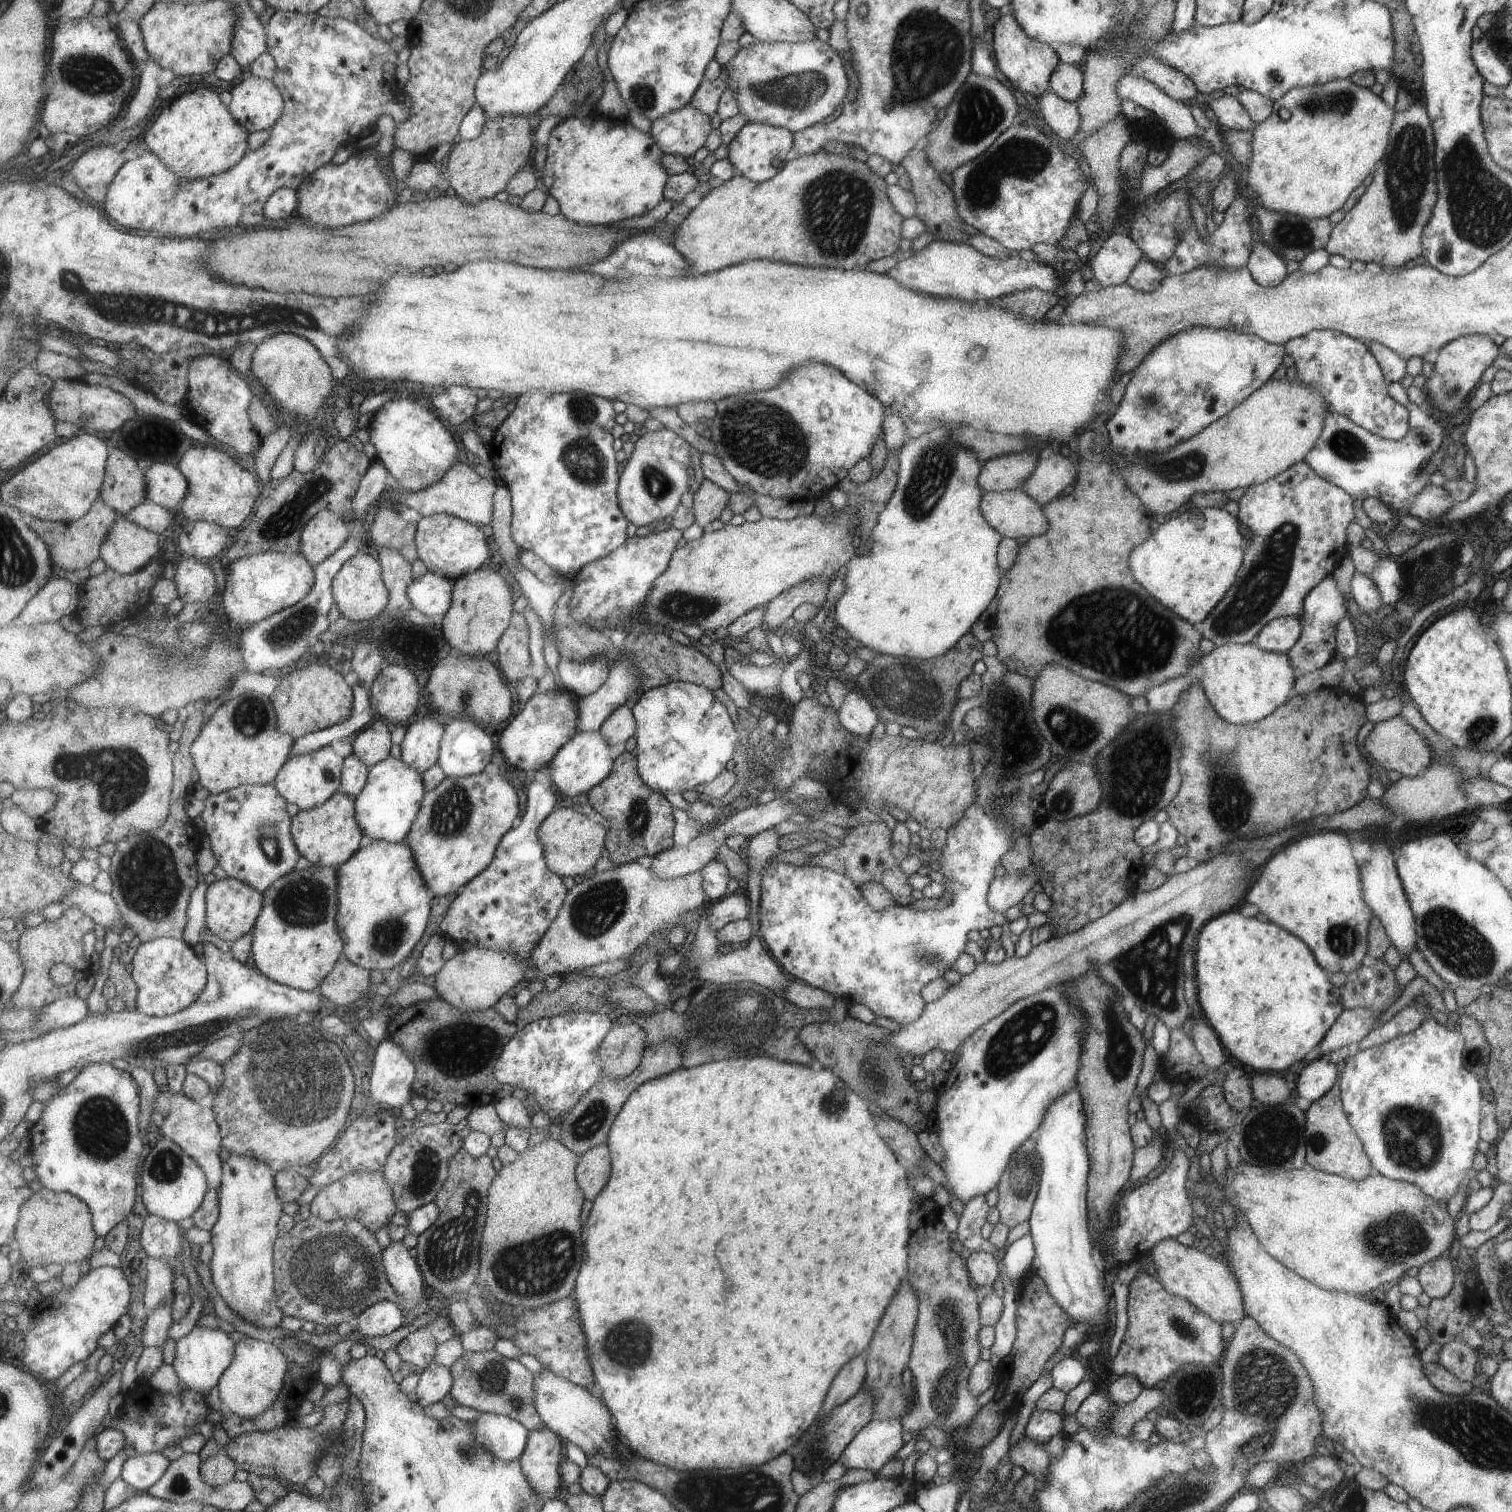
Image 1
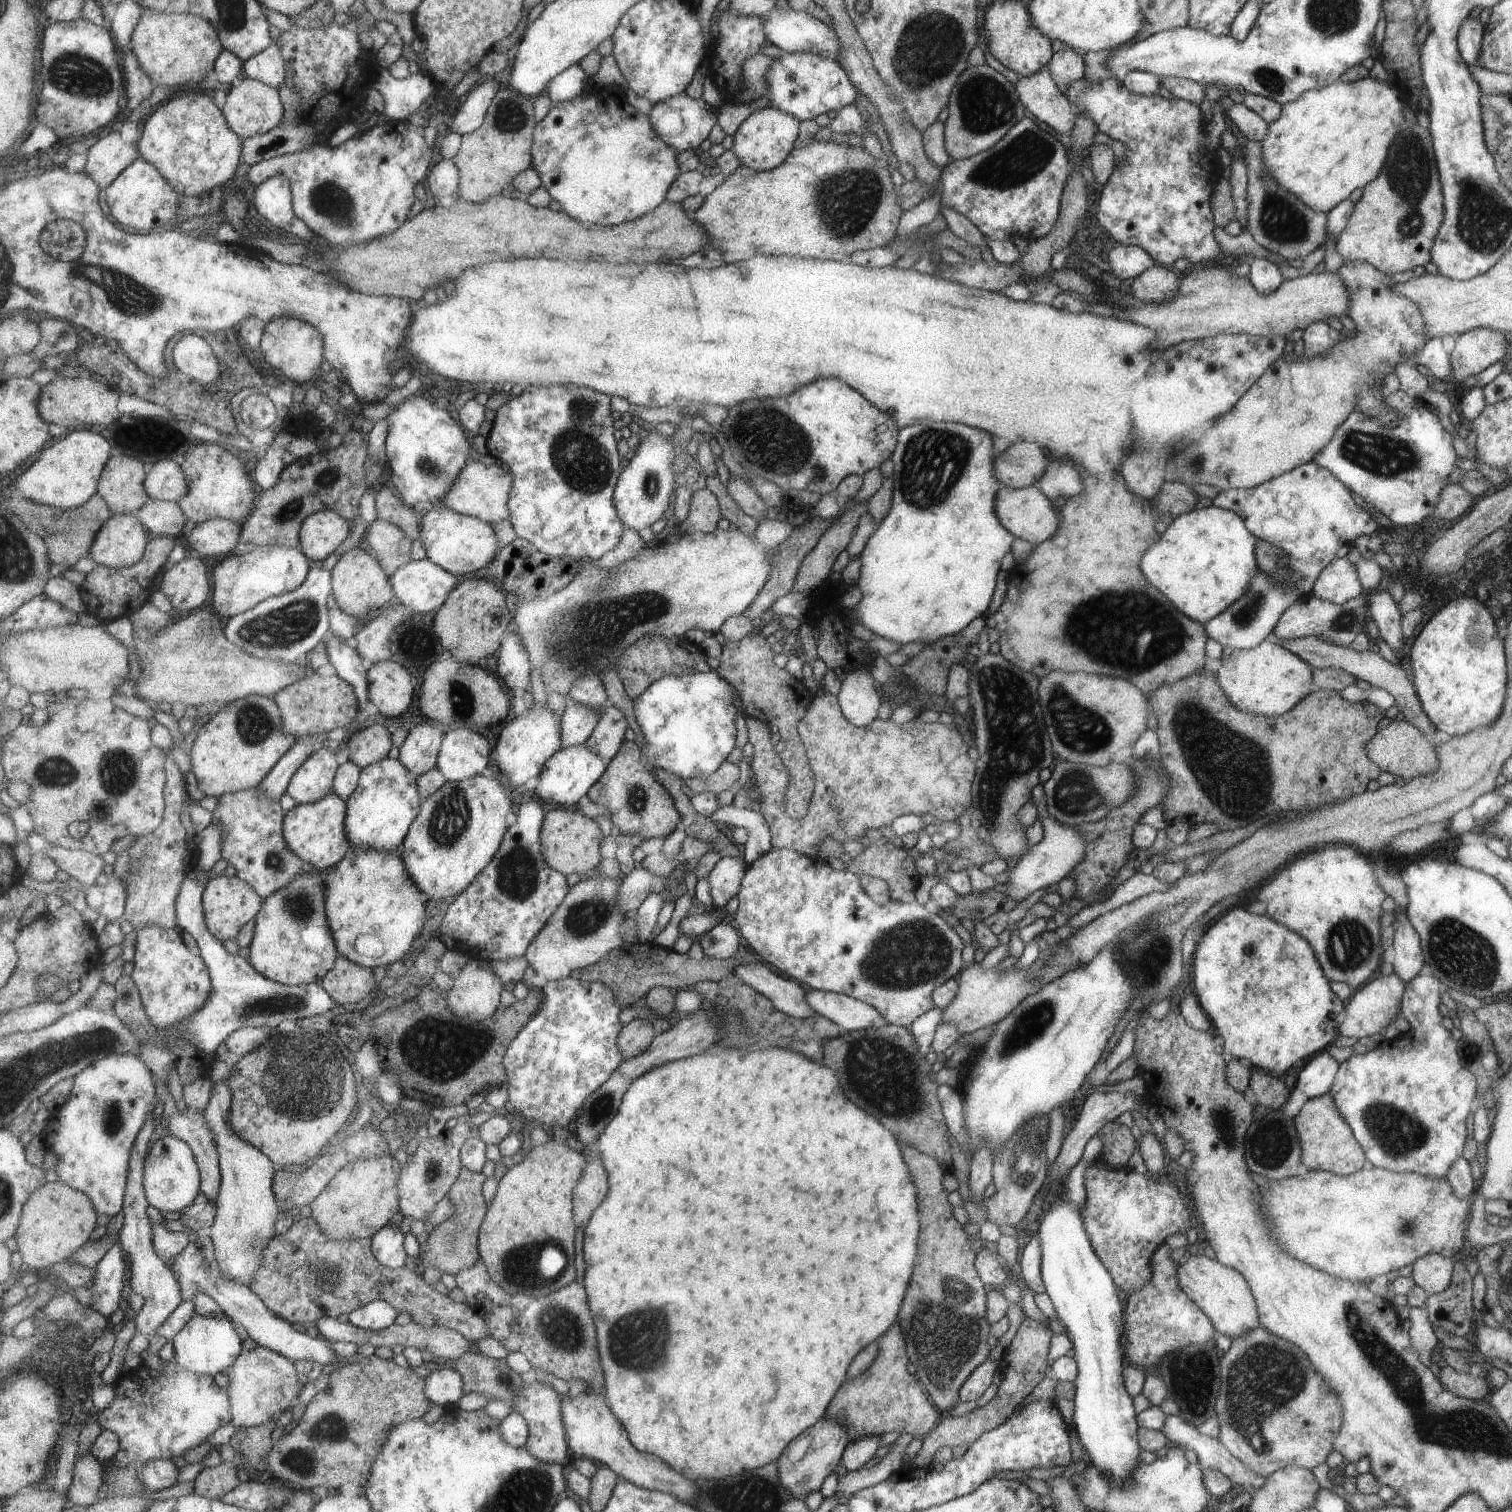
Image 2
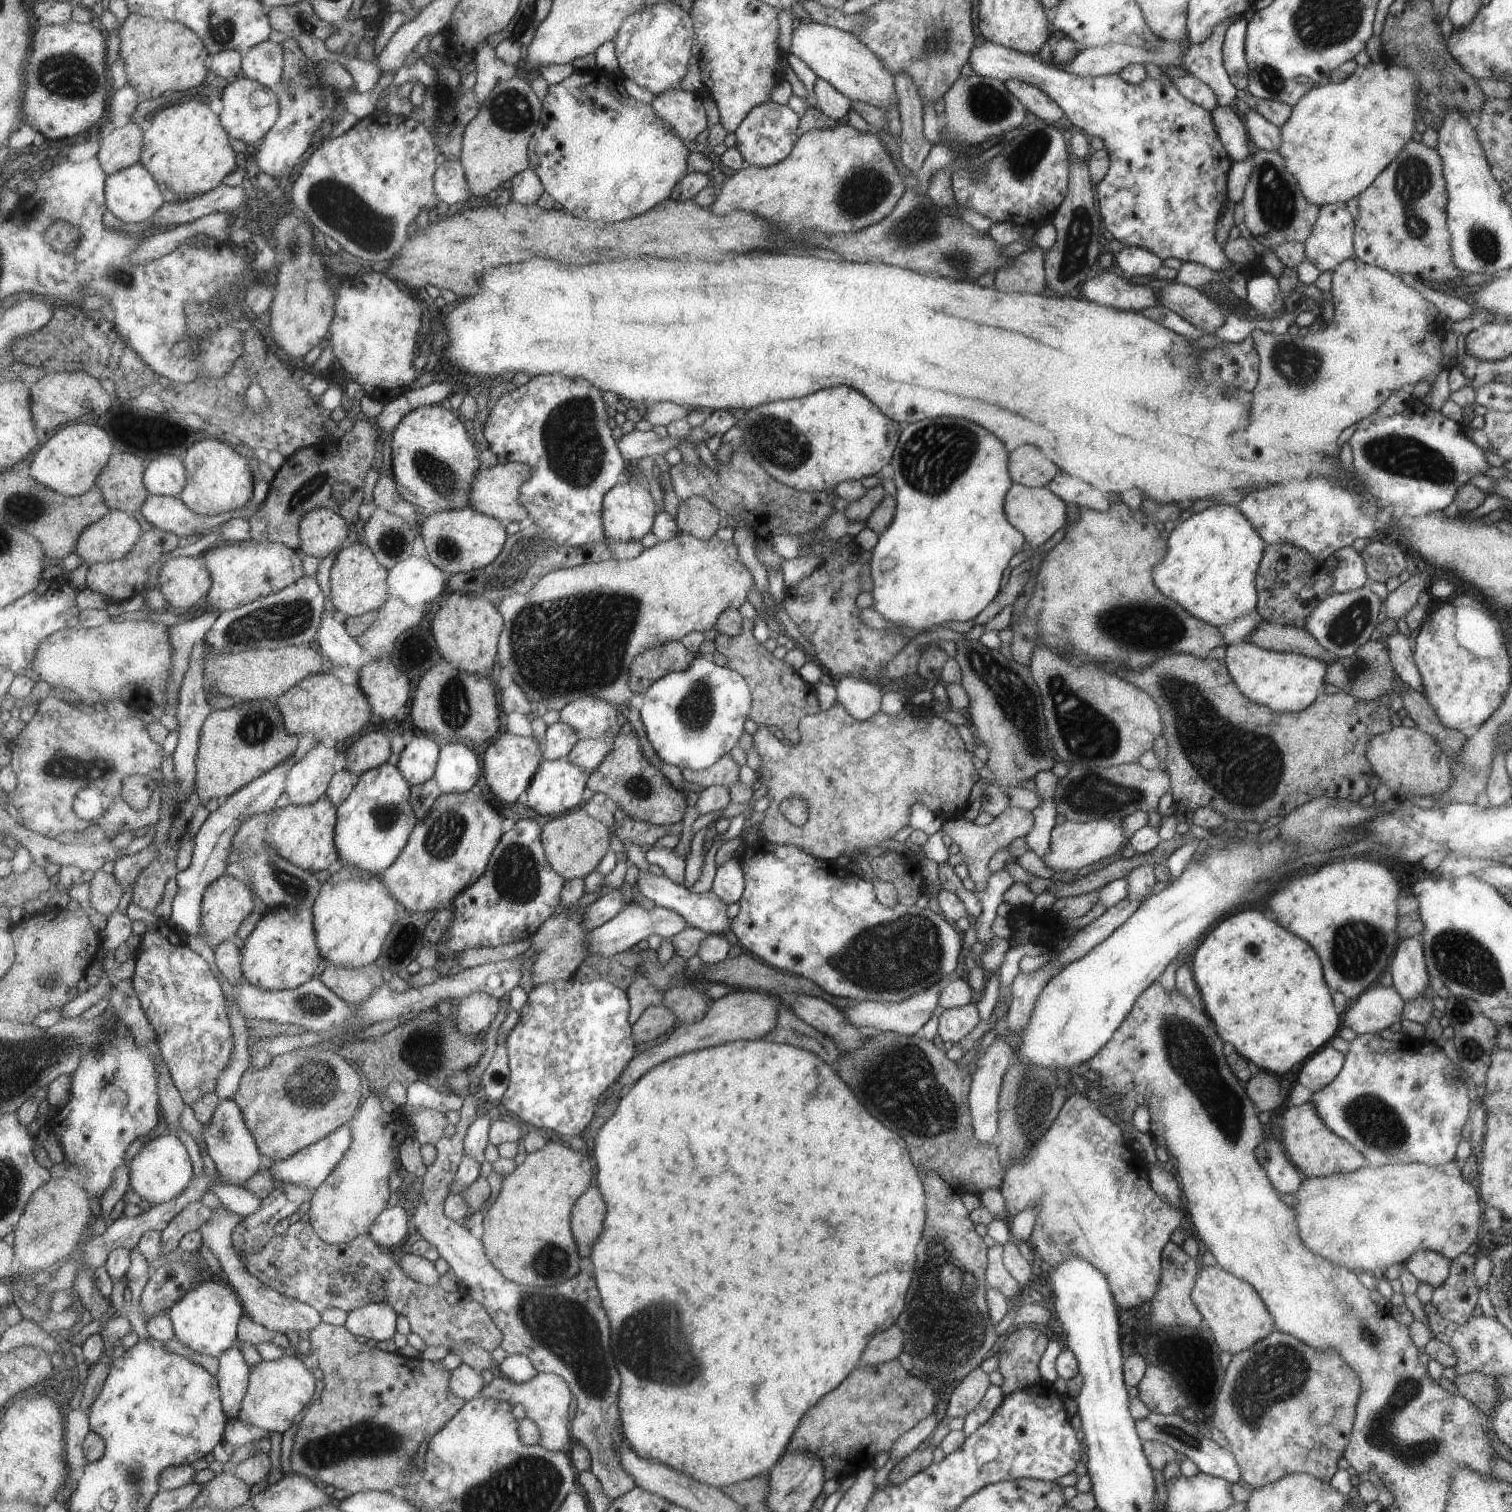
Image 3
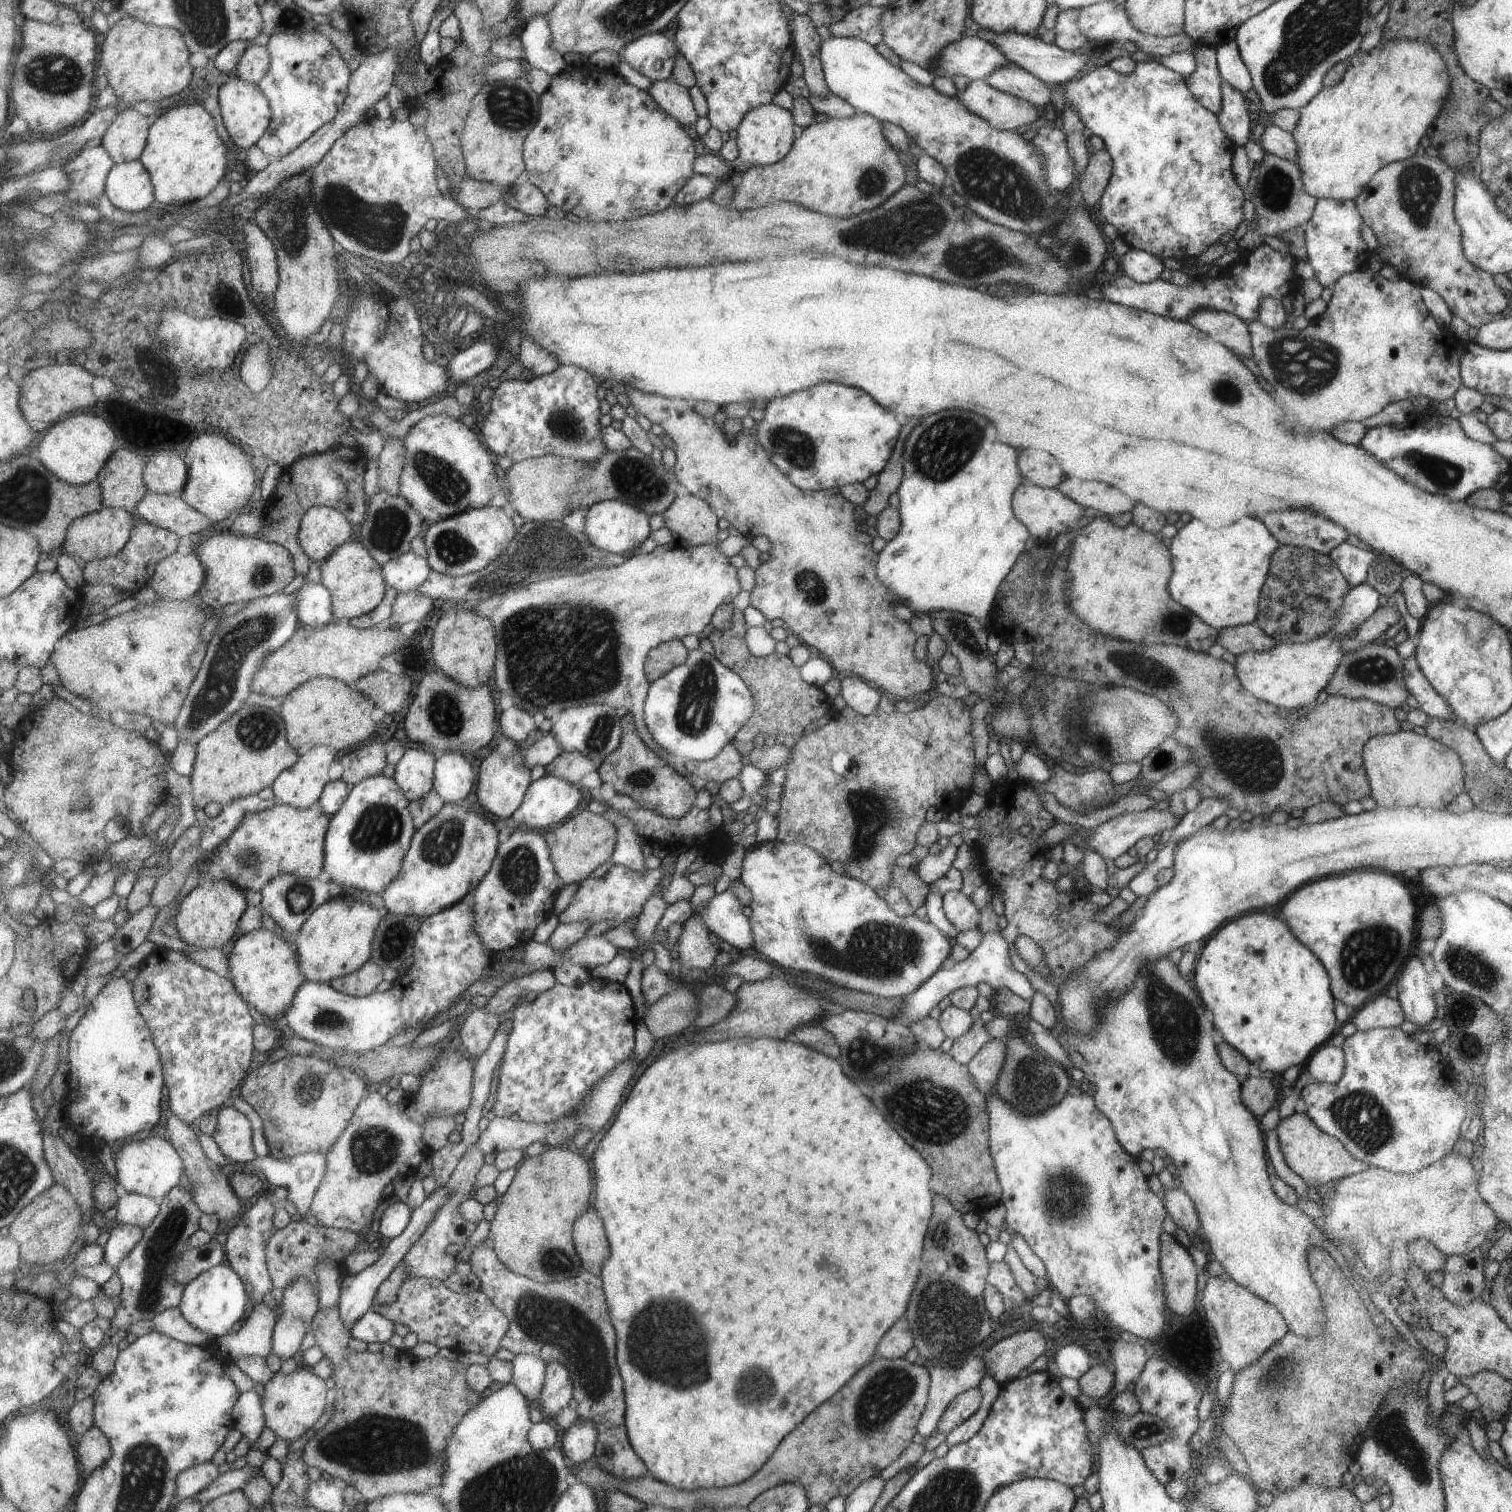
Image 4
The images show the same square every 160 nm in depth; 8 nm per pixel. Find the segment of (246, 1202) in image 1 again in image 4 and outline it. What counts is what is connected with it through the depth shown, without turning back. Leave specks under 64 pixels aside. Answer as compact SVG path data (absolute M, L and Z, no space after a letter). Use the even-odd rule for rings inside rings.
M229 1103L224 1104L217 1114L217 1131L212 1138L223 1156L235 1164L252 1162L258 1158L253 1148L251 1120Z

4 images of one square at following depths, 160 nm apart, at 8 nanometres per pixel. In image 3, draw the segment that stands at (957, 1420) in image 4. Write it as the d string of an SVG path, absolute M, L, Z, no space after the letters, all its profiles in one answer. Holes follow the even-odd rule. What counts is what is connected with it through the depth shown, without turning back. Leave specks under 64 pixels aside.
M978 1367L954 1385L945 1408L949 1420L957 1417L964 1418L966 1414L973 1411L977 1402L983 1398L987 1386L989 1386L987 1374Z

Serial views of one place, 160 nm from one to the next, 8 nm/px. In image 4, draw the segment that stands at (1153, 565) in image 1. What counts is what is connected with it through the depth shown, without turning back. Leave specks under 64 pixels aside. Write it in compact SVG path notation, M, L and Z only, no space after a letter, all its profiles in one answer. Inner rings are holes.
M1256 517L1237 518L1233 524L1220 528L1207 526L1191 519L1171 538L1169 595L1200 621L1219 631L1252 623L1259 613L1261 586L1268 575L1272 555L1280 544Z

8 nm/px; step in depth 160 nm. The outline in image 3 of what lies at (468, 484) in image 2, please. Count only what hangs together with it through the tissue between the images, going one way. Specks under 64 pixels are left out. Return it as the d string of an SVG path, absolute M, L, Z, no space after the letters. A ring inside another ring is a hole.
M511 461L482 467L481 470L477 470L476 477L469 486L469 502L465 504L465 507L493 516L505 525L515 521L524 522L524 511L520 506L520 491L521 486L525 485L525 480L531 478L531 474L533 472L529 466Z

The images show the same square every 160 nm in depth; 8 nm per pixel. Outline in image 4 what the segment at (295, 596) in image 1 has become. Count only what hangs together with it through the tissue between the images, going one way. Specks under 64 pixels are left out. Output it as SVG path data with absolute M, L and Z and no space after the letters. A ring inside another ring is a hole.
M227 530L208 538L201 546L193 549L209 570L209 580L199 597L202 604L212 607L214 611L228 604L251 603L272 596L289 586L297 576L296 562L291 552L259 536L237 536Z

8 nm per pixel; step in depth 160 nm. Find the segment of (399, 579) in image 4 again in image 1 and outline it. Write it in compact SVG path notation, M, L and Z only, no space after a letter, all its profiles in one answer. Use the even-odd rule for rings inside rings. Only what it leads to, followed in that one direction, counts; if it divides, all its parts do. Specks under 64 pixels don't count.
M427 570L409 585L408 595L412 606L426 616L444 616L452 605L454 583L455 580L441 573Z

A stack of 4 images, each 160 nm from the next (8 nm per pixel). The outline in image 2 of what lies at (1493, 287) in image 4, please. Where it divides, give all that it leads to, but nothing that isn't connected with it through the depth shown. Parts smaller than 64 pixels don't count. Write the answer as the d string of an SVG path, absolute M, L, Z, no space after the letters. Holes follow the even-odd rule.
M1417 122L1413 126L1403 126L1393 137L1387 160L1377 178L1363 186L1361 196L1353 205L1345 228L1336 238L1335 250L1343 260L1368 262L1382 273L1391 274L1405 270L1418 272L1430 261L1430 248L1441 224L1443 211L1432 135Z

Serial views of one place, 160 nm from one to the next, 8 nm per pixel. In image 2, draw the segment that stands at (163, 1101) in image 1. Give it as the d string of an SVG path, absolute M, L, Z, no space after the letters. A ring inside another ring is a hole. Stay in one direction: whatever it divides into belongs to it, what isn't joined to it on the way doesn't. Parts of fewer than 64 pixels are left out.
M189 1109L175 1112L169 1118L169 1129L171 1134L192 1146L202 1176L201 1193L215 1202L220 1196L222 1170L216 1134L207 1124L204 1113Z

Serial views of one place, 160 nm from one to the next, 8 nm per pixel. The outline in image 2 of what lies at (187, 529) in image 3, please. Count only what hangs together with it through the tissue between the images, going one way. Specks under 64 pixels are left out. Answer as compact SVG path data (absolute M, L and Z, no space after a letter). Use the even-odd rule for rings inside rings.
M153 498L138 510L137 516L152 537L176 537L179 540L188 520L180 503Z

